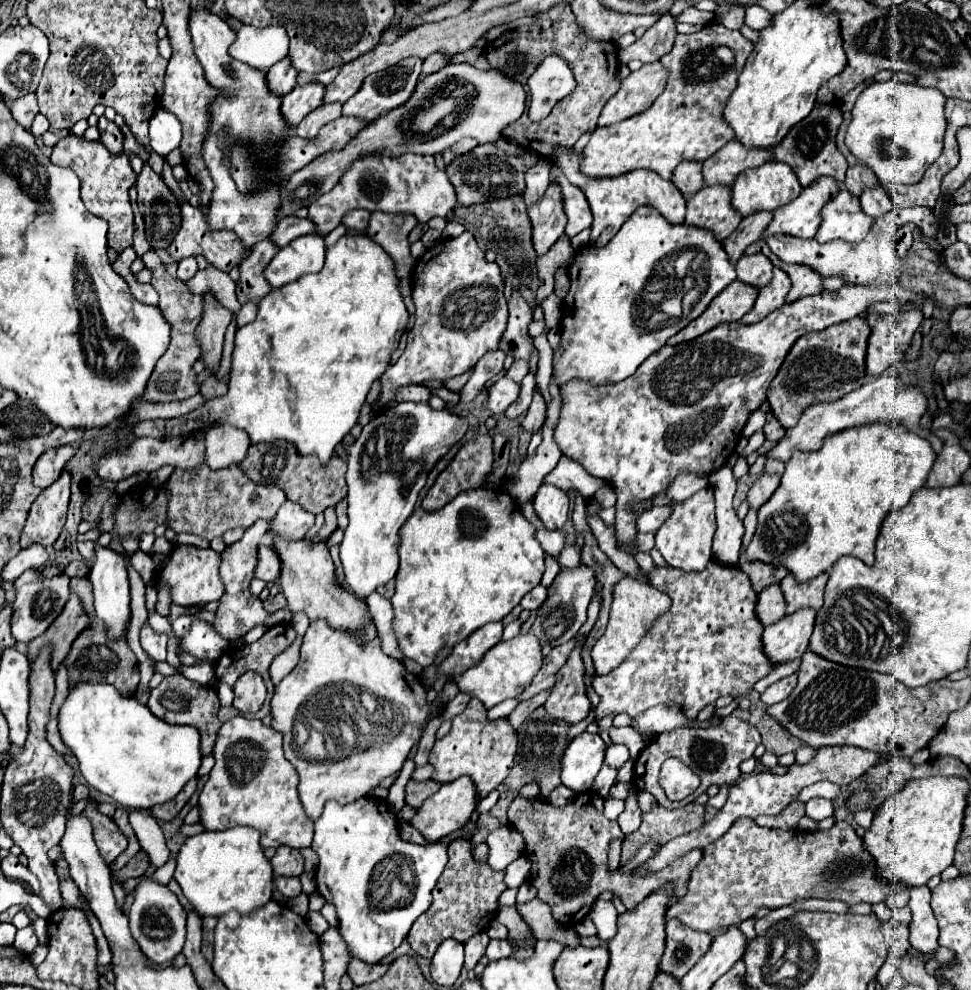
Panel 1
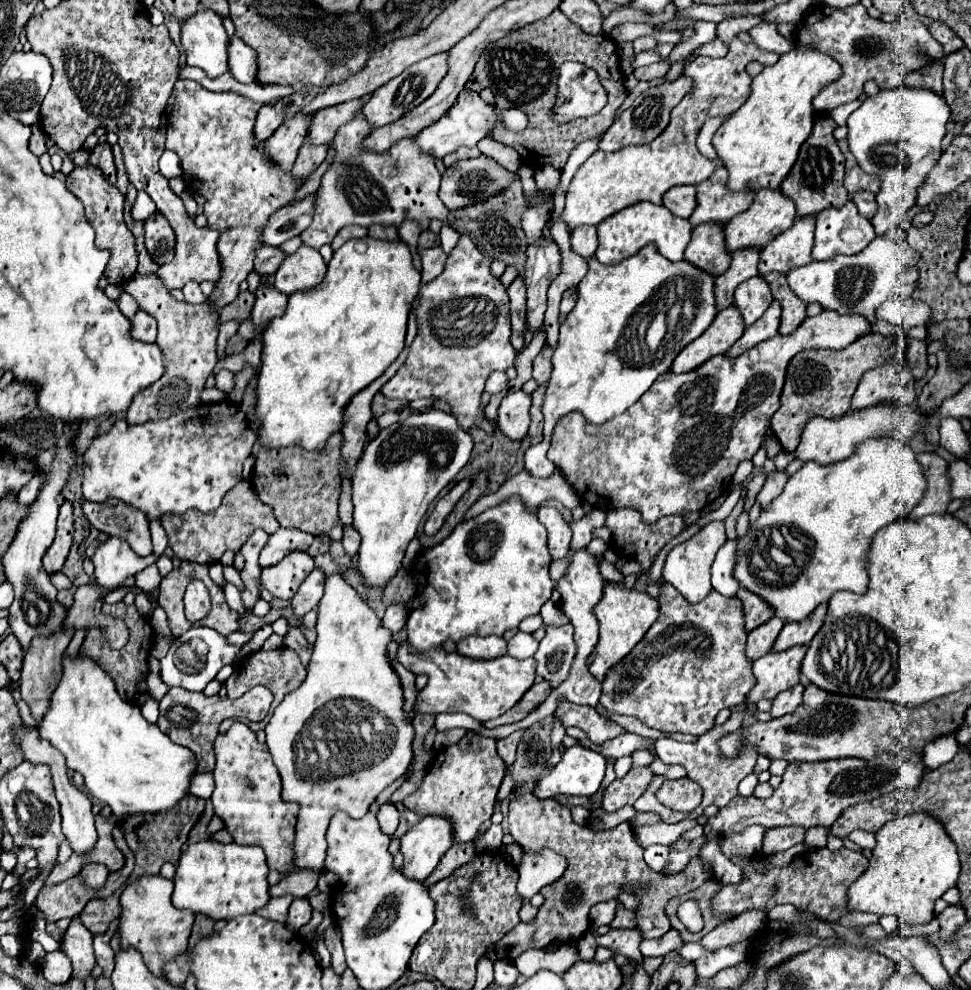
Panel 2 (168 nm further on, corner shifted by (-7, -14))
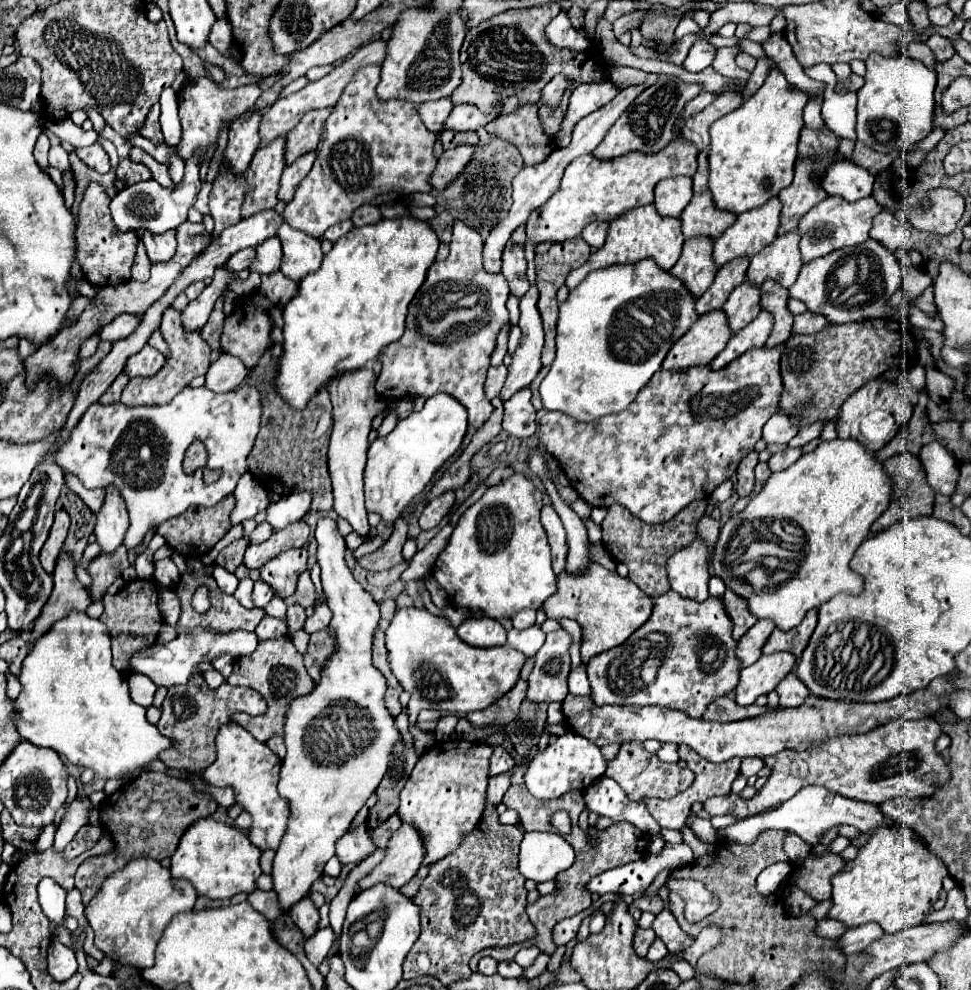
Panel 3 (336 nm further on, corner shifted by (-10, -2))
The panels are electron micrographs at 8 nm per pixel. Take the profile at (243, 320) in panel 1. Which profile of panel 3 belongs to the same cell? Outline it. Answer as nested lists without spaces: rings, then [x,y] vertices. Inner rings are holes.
[[[277,271],[277,273],[261,277],[259,291],[265,293],[265,297],[269,301],[273,301],[275,305],[287,305],[289,299],[293,299],[297,295],[297,287],[299,285],[295,281],[291,281],[281,271]]]

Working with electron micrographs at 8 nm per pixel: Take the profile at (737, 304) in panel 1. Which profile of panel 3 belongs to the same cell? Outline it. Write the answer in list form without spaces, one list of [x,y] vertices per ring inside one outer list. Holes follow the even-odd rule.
[[[711,311],[695,321],[693,327],[671,347],[663,359],[663,369],[681,371],[711,363],[731,339],[731,329],[723,311]]]

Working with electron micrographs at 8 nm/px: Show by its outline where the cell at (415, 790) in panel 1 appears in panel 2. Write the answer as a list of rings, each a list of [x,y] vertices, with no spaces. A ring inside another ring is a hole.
[[[398,801],[396,807],[398,807],[398,811],[400,811],[400,825],[398,825],[394,837],[402,837],[410,827],[414,827],[414,825],[422,819],[422,815],[416,813],[416,811],[412,811],[412,809],[408,809],[402,801]]]

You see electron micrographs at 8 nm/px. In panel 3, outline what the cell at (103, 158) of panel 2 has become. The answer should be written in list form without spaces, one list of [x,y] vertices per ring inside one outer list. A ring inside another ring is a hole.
[[[93,143],[93,145],[89,145],[89,147],[77,149],[75,153],[77,153],[77,157],[79,157],[85,165],[89,165],[91,169],[95,169],[97,173],[107,173],[107,171],[109,171],[109,157],[107,157],[107,153],[101,149],[99,143]]]

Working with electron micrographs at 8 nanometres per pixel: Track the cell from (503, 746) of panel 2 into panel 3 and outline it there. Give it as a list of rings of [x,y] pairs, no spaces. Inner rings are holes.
[[[509,739],[505,741],[505,745],[501,745],[501,747],[495,747],[495,751],[493,751],[493,755],[491,755],[489,777],[501,775],[501,773],[505,773],[505,771],[511,771],[511,769],[513,769],[515,761],[513,761],[513,757],[507,753],[507,751],[509,751],[509,747],[513,747]]]

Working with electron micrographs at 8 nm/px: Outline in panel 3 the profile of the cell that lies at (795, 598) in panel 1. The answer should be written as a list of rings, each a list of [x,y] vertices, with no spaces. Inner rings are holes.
[[[809,611],[805,615],[805,619],[799,623],[799,627],[787,631],[787,633],[773,631],[771,637],[767,639],[767,643],[763,645],[761,653],[769,655],[769,653],[777,653],[777,651],[787,651],[787,653],[793,653],[795,657],[799,657],[803,653],[803,649],[807,647],[815,625],[817,625],[817,611]]]

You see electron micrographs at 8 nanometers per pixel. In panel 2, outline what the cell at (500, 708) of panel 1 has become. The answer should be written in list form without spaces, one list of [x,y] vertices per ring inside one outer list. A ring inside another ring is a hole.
[[[441,713],[435,718],[435,726],[438,732],[452,728],[464,728],[466,730],[479,731],[483,723],[475,720],[465,713]]]

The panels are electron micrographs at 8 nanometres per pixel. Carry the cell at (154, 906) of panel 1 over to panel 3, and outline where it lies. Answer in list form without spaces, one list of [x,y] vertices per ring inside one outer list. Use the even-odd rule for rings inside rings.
[[[139,857],[139,859],[129,861],[123,869],[115,871],[103,881],[97,895],[89,901],[89,905],[85,905],[85,917],[95,931],[95,947],[101,949],[105,957],[111,957],[119,965],[131,965],[141,971],[153,965],[153,953],[167,923],[173,919],[175,913],[191,911],[195,905],[195,899],[197,899],[197,891],[187,879],[175,879],[173,883],[169,869],[161,867],[155,859]]]

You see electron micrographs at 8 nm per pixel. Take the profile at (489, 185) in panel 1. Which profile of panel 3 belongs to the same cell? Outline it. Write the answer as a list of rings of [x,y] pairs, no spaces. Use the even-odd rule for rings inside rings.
[[[469,145],[447,149],[439,157],[437,167],[429,177],[431,187],[437,191],[441,187],[447,187],[447,183],[451,183],[451,179],[455,179],[455,175],[459,175],[459,171],[463,171],[463,167],[471,161],[471,155],[473,155],[473,147],[469,147]]]

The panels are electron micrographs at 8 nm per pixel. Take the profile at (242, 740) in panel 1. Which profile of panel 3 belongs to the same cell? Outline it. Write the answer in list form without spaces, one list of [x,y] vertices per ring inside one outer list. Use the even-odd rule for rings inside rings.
[[[227,723],[219,729],[217,735],[217,759],[213,765],[209,765],[201,779],[213,787],[231,787],[235,793],[235,799],[239,805],[245,807],[247,813],[253,817],[253,827],[249,831],[249,841],[259,847],[261,851],[279,847],[279,841],[283,837],[283,831],[287,827],[289,819],[289,807],[287,801],[279,797],[277,793],[277,781],[279,781],[279,769],[281,761],[279,757],[265,745],[259,743],[247,729],[239,727],[237,723]]]

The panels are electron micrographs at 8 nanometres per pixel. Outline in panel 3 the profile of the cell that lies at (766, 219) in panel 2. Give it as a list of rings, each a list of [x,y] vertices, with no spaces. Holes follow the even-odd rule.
[[[779,199],[767,203],[767,207],[757,207],[755,211],[745,211],[743,215],[737,215],[735,223],[719,239],[715,239],[713,263],[719,269],[737,257],[753,257],[775,239],[775,227],[779,227]]]

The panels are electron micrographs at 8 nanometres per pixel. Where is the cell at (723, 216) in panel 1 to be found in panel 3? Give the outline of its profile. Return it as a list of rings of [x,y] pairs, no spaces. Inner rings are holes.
[[[689,239],[683,245],[679,261],[669,271],[689,289],[689,293],[695,299],[699,299],[709,289],[717,273],[717,267],[711,259],[711,251],[713,251],[711,239]]]

